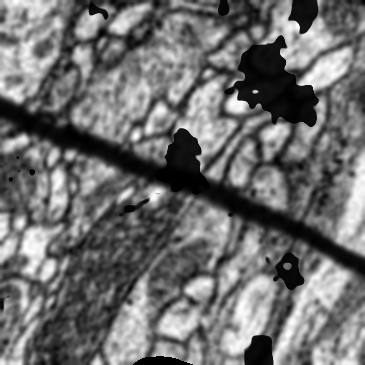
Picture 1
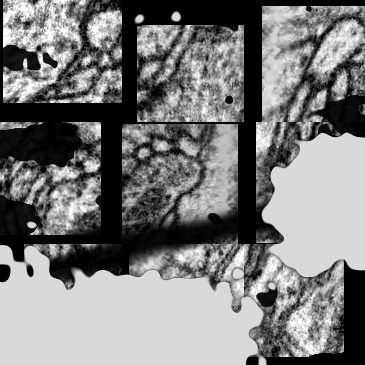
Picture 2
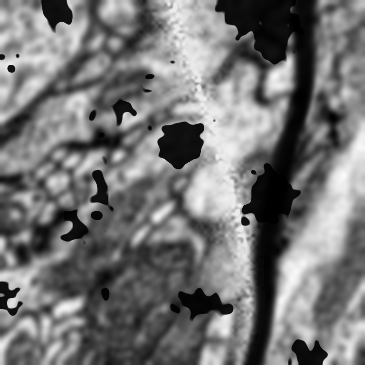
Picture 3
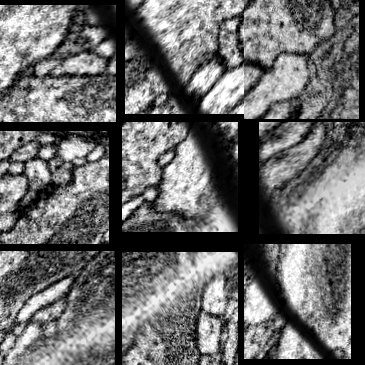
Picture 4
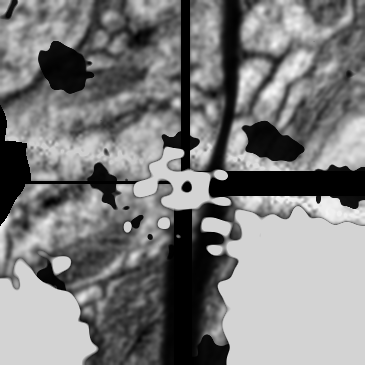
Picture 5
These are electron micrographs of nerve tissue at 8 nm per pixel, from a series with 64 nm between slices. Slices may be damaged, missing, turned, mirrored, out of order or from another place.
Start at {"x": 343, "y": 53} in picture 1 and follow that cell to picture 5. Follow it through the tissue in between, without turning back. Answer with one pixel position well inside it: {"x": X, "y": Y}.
{"x": 265, "y": 111}

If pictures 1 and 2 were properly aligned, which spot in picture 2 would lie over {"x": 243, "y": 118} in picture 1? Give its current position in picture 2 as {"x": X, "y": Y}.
{"x": 284, "y": 104}

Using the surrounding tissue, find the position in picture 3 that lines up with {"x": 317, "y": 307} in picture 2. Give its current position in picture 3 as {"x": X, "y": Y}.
{"x": 332, "y": 347}

